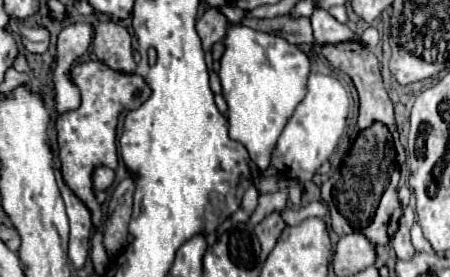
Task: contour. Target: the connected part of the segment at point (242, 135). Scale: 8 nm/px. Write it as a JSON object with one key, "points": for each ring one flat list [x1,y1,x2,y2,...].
{"points":[[229,27,225,41,227,51,221,57,219,79,223,85,223,97,229,105,229,137,245,145,251,161,261,169,263,177,277,175,277,169,271,165,271,155,295,107,305,97,309,57,281,37,247,27]]}

